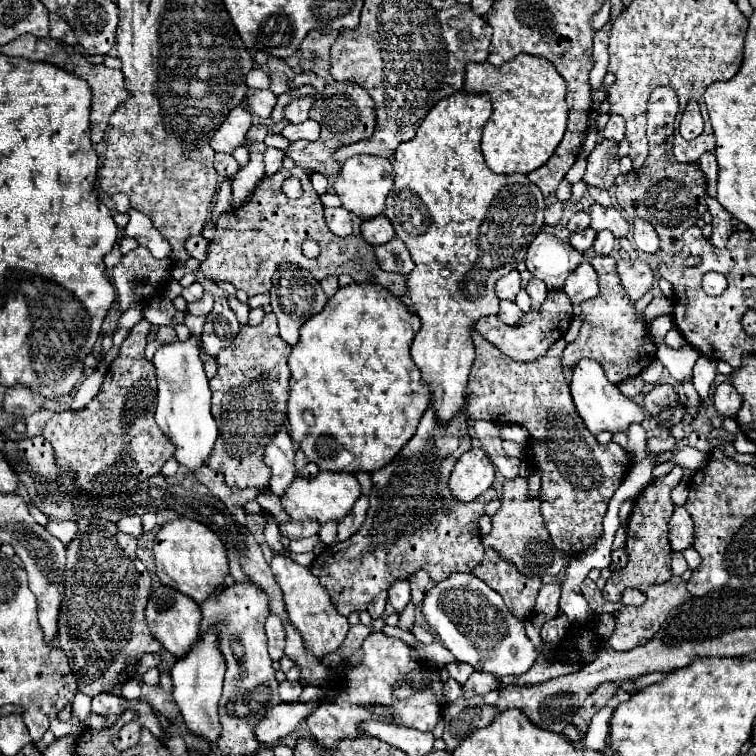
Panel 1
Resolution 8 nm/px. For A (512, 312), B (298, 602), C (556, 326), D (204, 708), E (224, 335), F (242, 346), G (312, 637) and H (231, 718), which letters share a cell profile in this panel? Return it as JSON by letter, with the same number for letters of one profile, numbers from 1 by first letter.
{"A":1,"B":2,"C":3,"D":4,"E":5,"F":6,"G":2,"H":7}

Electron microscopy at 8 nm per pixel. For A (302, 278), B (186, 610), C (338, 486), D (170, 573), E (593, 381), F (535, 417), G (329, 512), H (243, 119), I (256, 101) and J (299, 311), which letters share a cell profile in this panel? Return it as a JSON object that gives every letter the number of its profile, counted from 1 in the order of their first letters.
{"A":1,"B":2,"C":3,"D":4,"E":5,"F":6,"G":3,"H":7,"I":8,"J":1}

